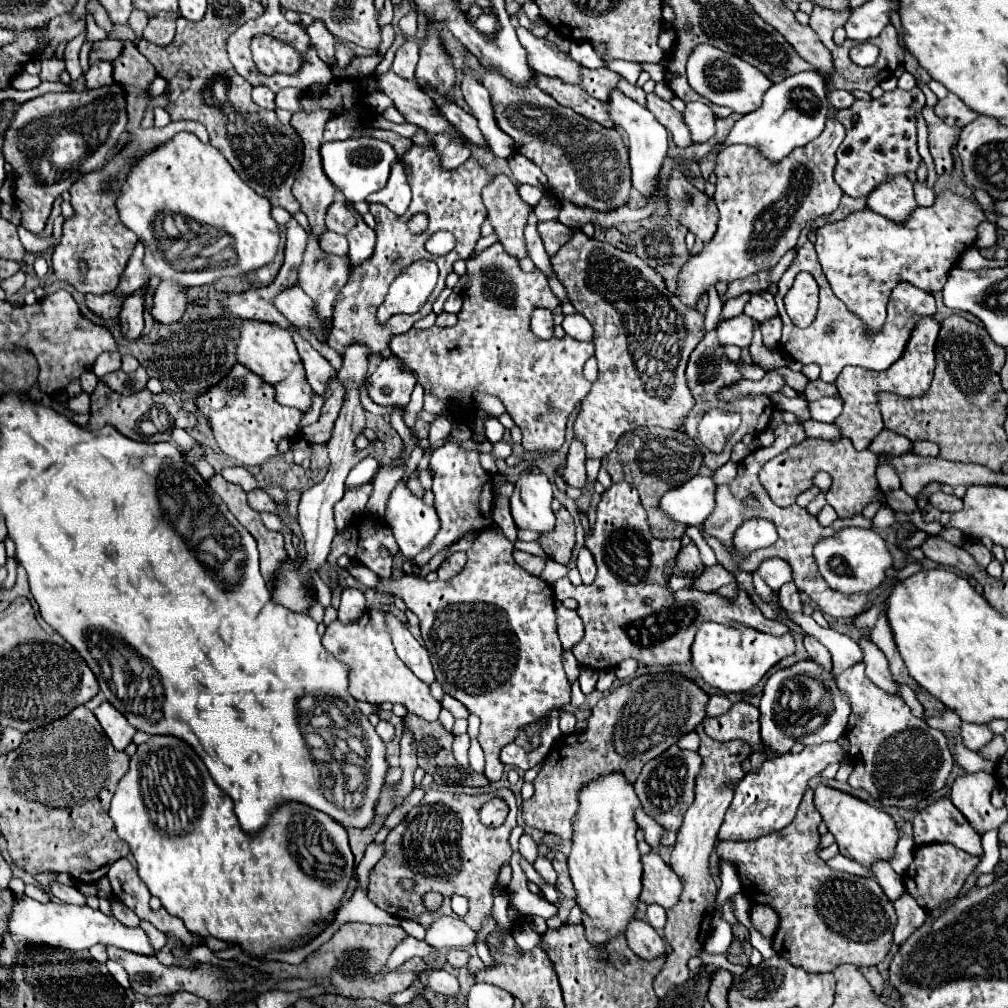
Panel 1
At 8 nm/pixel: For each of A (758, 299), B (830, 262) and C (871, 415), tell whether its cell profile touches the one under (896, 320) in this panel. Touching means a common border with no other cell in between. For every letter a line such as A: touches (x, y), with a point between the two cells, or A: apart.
A: touches (776, 304)
B: touches (848, 307)
C: touches (893, 363)

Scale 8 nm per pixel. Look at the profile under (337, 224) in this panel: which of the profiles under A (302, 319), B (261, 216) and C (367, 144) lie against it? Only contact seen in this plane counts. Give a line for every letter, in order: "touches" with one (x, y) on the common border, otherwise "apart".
A: apart
B: apart
C: touches (343, 198)

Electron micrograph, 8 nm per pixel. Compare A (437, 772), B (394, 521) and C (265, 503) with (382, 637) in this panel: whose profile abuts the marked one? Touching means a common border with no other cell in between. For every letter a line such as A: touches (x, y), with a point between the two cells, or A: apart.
A: touches (429, 721)
B: apart
C: apart

